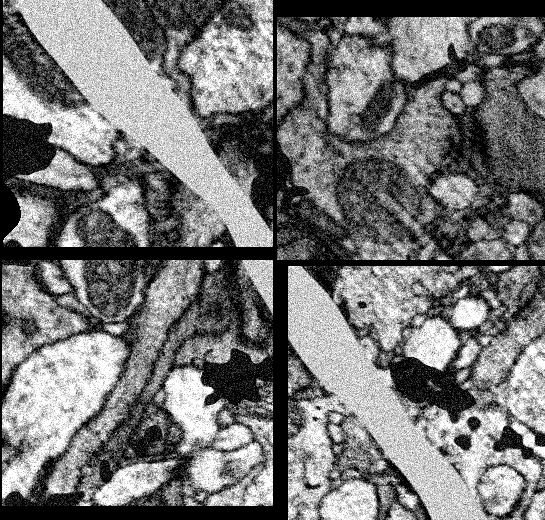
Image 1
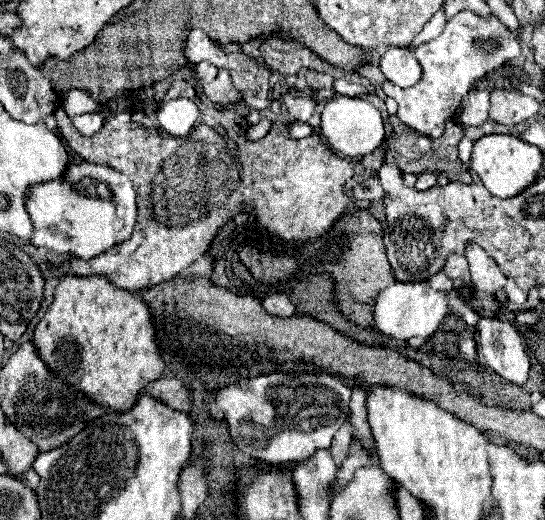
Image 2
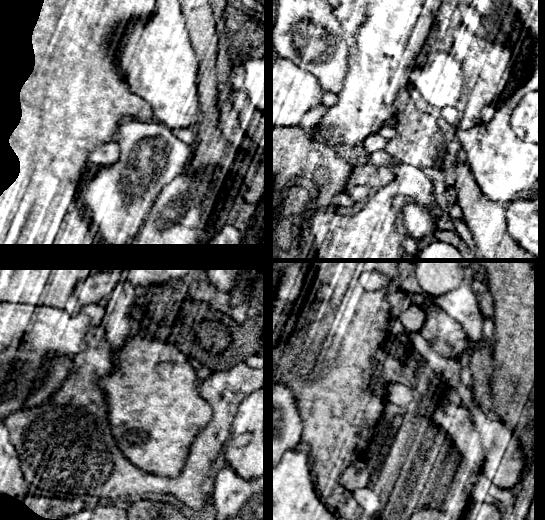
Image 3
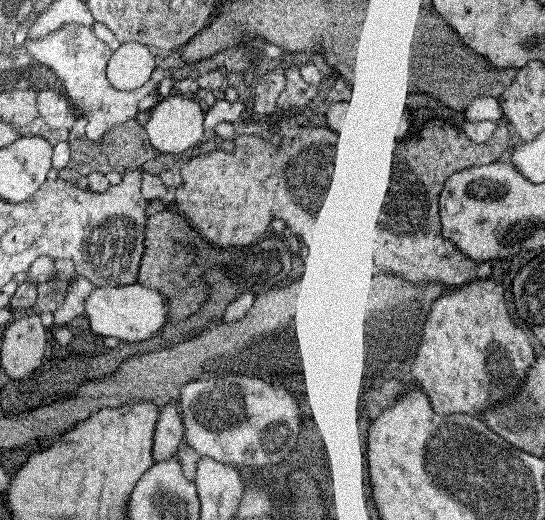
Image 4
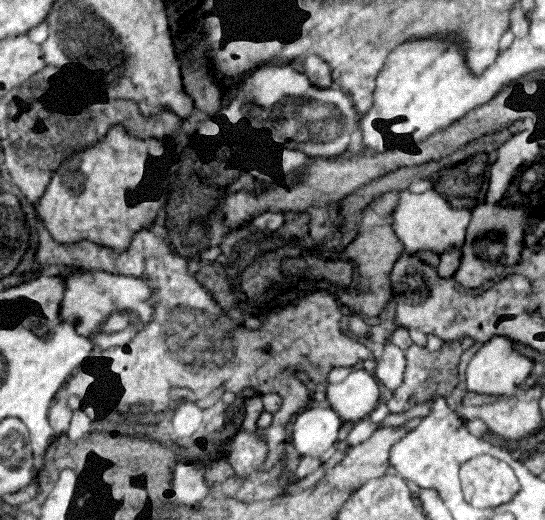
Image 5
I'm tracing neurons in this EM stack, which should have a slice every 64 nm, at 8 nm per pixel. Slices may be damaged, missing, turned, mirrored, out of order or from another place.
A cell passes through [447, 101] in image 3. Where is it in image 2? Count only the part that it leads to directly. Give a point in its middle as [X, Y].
[506, 165]

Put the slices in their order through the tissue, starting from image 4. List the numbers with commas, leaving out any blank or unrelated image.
4, 2, 1, 5, 3

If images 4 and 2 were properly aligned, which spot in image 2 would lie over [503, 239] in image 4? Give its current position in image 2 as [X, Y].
[66, 237]

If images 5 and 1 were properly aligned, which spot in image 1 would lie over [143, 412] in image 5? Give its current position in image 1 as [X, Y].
[460, 152]

